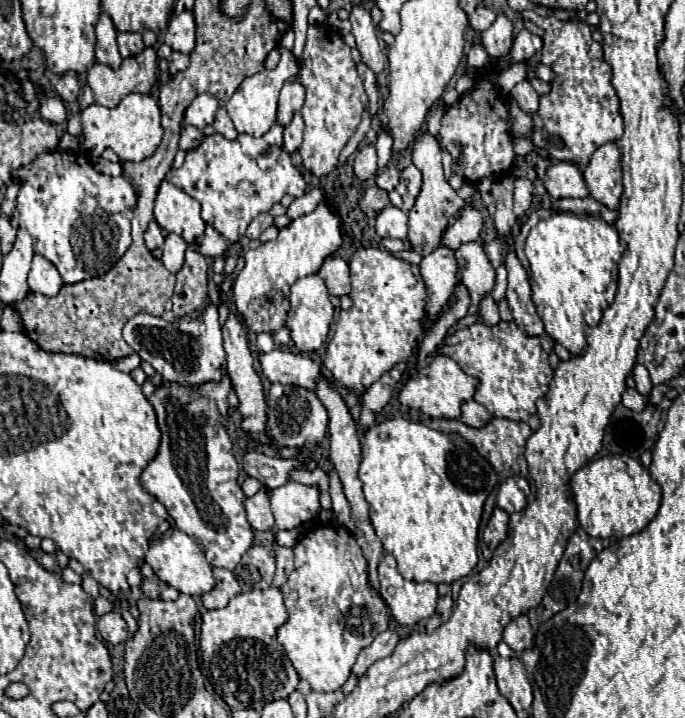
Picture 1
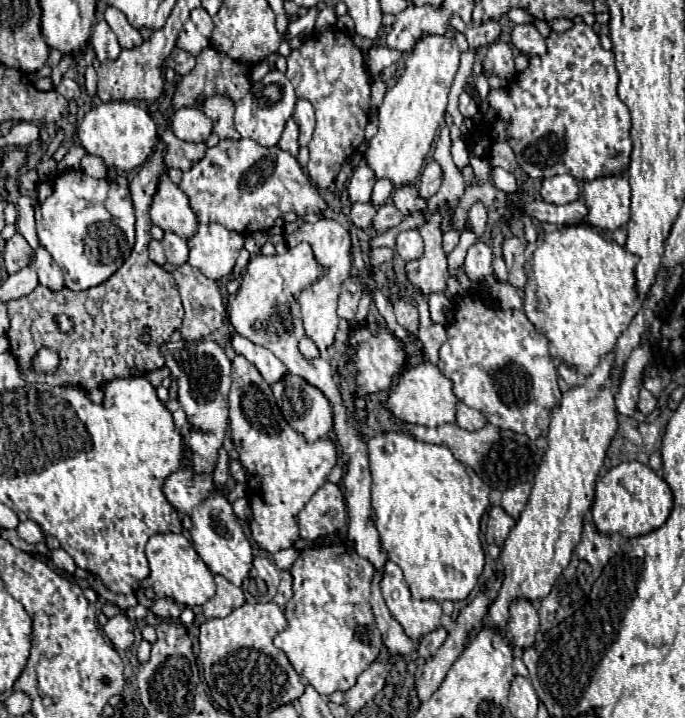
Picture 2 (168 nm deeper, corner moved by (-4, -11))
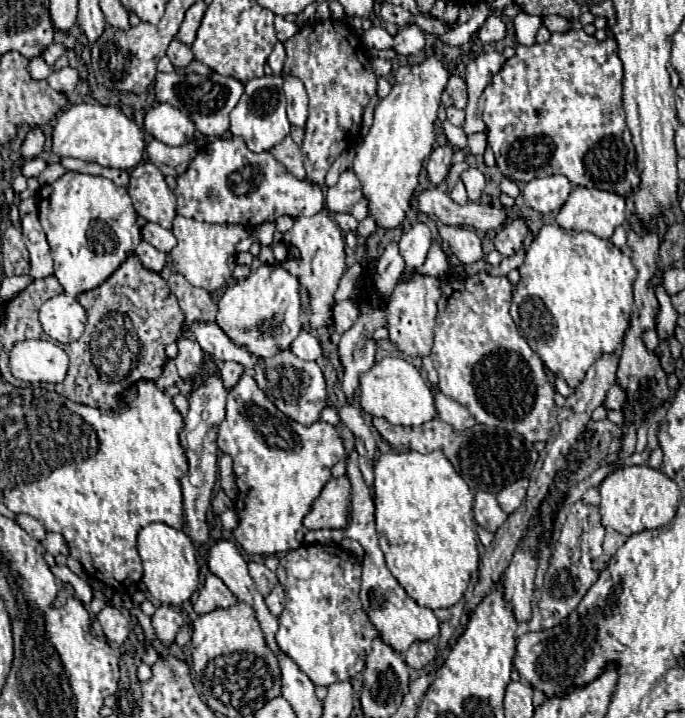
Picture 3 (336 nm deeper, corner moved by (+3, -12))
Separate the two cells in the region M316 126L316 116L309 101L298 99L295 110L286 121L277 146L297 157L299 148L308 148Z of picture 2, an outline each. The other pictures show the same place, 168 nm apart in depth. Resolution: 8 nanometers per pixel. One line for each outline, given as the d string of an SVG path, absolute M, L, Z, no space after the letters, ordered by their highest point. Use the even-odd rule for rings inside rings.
M298 99L292 114L298 126L299 148L308 148L316 126L316 116L309 101Z
M293 116L289 117L286 121L277 146L280 147L280 149L289 151L290 155L294 155L295 158L297 157L299 151L298 126Z

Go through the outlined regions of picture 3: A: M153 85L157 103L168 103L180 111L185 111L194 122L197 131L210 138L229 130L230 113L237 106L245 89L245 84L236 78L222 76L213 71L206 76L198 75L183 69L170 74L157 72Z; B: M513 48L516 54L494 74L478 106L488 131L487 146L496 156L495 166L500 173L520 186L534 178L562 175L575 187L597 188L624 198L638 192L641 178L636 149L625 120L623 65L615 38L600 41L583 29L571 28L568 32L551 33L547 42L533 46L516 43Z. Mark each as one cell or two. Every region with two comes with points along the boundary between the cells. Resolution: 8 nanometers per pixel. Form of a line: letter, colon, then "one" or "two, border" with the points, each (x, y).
A: one
B: one

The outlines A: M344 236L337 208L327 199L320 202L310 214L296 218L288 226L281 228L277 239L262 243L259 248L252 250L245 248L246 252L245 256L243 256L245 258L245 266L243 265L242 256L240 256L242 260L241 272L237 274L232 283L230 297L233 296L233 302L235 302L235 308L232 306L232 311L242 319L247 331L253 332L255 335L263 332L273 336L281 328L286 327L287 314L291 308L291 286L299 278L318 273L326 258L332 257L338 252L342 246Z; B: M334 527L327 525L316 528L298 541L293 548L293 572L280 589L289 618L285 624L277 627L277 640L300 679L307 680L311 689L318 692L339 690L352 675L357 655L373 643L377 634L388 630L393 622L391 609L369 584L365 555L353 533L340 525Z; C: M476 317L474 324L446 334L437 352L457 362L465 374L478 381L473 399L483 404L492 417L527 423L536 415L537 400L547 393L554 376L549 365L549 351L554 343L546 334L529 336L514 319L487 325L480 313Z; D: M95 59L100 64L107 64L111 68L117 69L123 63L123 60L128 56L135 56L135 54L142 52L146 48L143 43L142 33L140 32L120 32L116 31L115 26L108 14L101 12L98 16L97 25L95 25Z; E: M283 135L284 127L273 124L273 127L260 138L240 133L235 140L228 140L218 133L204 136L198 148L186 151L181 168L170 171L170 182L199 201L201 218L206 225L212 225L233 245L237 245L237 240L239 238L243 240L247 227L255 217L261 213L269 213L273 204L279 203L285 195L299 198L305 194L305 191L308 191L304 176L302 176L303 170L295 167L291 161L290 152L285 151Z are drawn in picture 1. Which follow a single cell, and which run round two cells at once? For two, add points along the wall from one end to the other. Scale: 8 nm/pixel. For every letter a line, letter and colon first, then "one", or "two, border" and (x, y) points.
A: one
B: one
C: one
D: two, border (117, 31), (117, 49), (124, 58)
E: one

